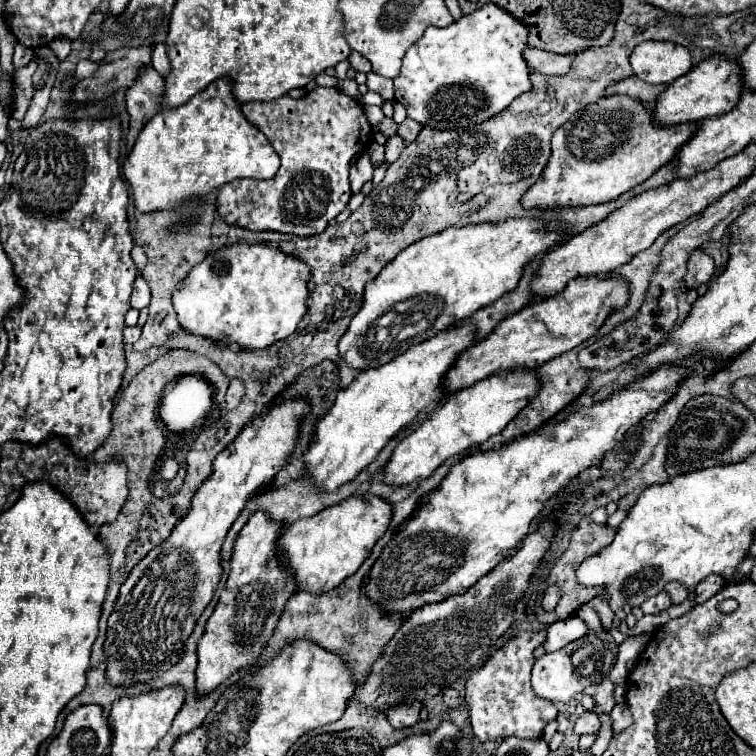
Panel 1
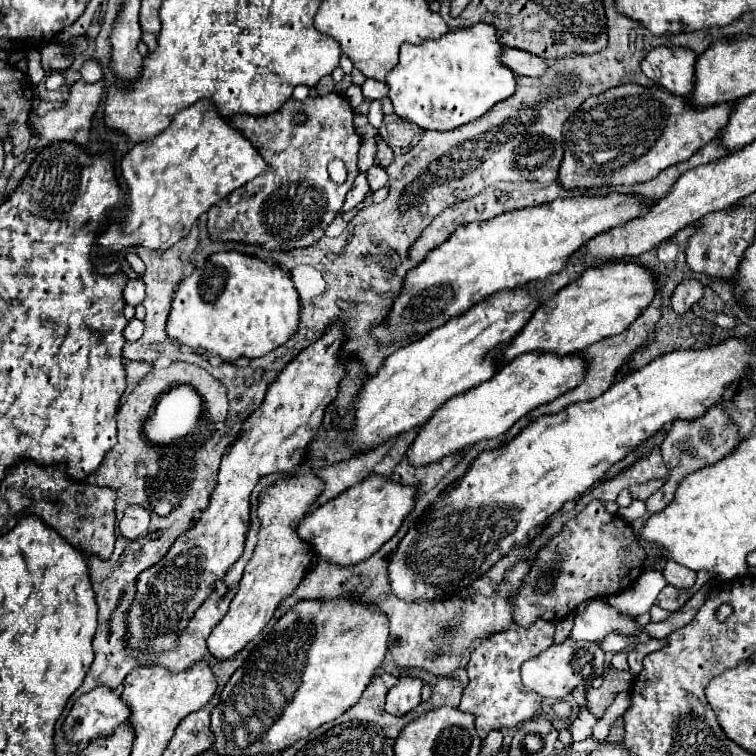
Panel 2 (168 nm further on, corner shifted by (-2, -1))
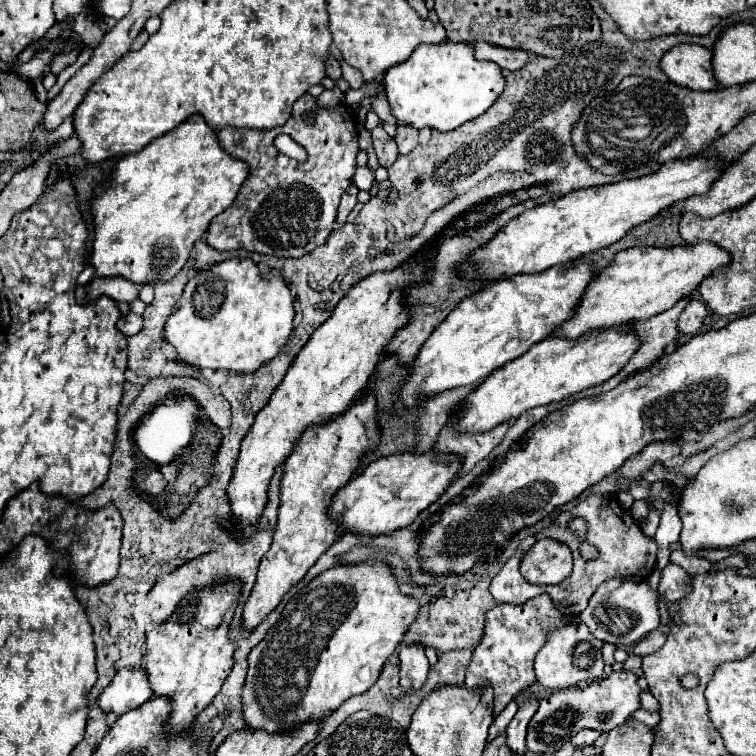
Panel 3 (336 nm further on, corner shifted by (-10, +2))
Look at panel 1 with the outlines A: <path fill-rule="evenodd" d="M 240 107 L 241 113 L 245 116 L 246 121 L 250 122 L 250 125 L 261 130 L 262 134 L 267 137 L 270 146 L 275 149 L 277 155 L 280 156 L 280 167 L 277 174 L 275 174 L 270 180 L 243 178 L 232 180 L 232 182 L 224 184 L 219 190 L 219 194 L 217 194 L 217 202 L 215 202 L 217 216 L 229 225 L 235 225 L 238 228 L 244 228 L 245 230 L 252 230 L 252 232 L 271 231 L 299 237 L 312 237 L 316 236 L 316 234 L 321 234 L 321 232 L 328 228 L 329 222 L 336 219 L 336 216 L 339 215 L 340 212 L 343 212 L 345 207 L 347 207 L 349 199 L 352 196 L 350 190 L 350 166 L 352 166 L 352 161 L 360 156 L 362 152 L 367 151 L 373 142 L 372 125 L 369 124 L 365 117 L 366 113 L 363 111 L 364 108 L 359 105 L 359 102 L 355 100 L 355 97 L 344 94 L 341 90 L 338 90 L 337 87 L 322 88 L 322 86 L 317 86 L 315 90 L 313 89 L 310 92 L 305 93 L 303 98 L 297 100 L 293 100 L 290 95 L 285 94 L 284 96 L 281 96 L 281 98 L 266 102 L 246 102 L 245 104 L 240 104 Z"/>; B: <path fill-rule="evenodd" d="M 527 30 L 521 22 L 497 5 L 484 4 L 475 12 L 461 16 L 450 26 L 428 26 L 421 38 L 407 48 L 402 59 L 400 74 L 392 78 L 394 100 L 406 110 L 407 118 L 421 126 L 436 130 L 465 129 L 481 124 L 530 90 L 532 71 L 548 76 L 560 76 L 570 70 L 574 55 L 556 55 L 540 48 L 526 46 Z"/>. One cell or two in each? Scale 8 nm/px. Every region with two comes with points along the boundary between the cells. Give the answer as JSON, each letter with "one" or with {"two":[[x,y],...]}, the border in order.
{"A":"one","B":{"two":[[528,48],[521,56],[531,71]]}}

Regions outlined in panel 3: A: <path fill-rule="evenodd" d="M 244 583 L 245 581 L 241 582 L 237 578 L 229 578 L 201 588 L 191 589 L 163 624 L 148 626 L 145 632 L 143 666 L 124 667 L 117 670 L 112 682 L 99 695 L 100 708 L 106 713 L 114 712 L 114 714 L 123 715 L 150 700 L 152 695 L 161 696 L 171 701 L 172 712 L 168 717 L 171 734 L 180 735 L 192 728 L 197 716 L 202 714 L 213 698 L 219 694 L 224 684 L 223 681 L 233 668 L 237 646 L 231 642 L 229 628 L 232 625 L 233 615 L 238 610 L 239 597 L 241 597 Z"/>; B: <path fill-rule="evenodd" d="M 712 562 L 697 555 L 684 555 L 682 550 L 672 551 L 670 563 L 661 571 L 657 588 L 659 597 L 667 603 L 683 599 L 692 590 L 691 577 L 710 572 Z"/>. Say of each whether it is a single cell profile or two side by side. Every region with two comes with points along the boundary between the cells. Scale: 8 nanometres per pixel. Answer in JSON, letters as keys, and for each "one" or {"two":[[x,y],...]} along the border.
{"A":{"two":[[143,666],[147,673],[147,682],[153,694]]},"B":{"two":[[670,563],[680,565],[691,576]]}}

